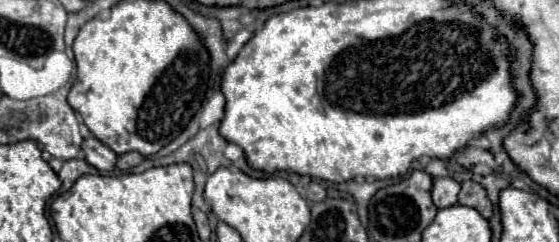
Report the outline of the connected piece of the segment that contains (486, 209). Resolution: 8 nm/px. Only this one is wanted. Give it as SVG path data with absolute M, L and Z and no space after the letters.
M464 181L462 183L462 191L458 195L458 203L478 209L486 219L492 217L492 203L490 203L490 199L486 195L486 189L480 183L476 183L476 181Z

